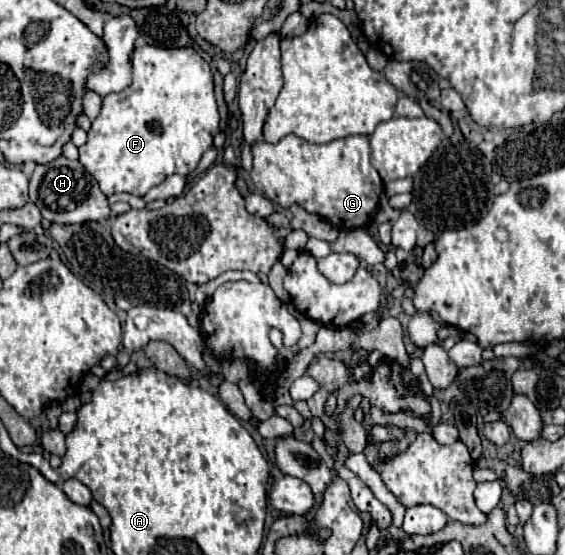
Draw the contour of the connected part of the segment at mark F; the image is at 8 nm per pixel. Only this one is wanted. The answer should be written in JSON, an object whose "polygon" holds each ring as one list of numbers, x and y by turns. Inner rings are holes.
{"polygon":[[142,46,132,52,132,84,122,92,102,98,102,108,88,130,88,140,80,146,80,164,98,180,100,190,110,196,114,192,128,192,134,196,146,196,146,192,158,186,166,176,190,174,204,150,212,146,212,138,218,132,218,108,214,100,214,84,208,62,194,48,156,48]]}

